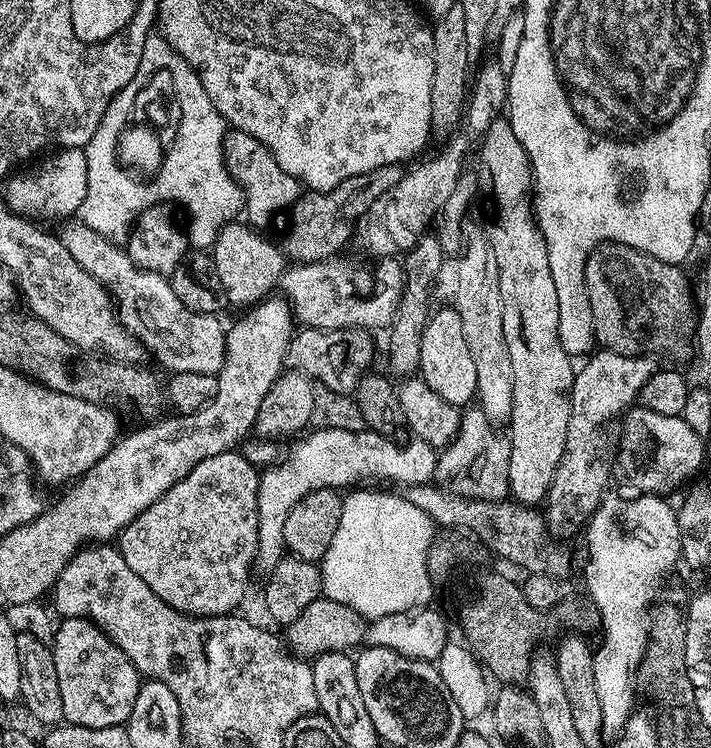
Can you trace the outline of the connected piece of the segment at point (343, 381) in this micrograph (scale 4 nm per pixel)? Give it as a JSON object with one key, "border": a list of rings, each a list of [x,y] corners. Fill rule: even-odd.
{"border":[[[305,328],[299,329],[291,340],[289,350],[287,351],[286,364],[291,371],[303,372],[309,380],[317,385],[324,385],[330,390],[340,392],[355,393],[356,385],[365,376],[373,366],[372,358],[374,356],[373,336],[367,329],[361,328]]]}

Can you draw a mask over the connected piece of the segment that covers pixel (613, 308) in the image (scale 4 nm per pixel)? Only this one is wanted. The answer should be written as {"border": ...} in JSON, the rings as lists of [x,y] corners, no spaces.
{"border":[[[599,244],[597,248],[593,248],[588,254],[586,262],[586,270],[584,271],[584,281],[589,288],[590,307],[593,310],[593,330],[595,332],[595,343],[601,349],[608,349],[617,352],[619,356],[635,356],[637,354],[657,354],[656,352],[669,352],[670,355],[676,356],[684,347],[689,347],[690,341],[694,336],[694,292],[692,296],[692,288],[688,285],[688,280],[684,277],[683,267],[675,264],[667,264],[658,258],[648,256],[645,252],[634,250],[630,246],[622,246],[621,244]]]}

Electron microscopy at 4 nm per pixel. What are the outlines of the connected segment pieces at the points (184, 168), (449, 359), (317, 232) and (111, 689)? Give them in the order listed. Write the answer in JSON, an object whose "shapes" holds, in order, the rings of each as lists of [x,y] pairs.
{"shapes":[[[[215,108],[213,112],[202,114],[202,134],[196,136],[196,150],[186,152],[186,160],[178,160],[178,166],[164,166],[160,180],[153,187],[142,186],[133,179],[124,176],[126,168],[120,166],[120,156],[114,152],[116,166],[110,164],[110,142],[108,132],[94,130],[94,138],[83,147],[87,167],[86,198],[83,199],[78,211],[79,219],[84,221],[90,230],[102,234],[107,240],[113,242],[127,241],[142,210],[151,204],[173,202],[184,204],[188,211],[188,224],[186,235],[189,245],[196,250],[211,249],[218,238],[218,234],[225,225],[235,221],[236,215],[244,212],[244,192],[238,182],[228,172],[224,161],[224,133],[226,121]]],[[[455,306],[440,308],[431,313],[422,334],[422,358],[419,375],[436,394],[446,398],[446,402],[457,406],[468,406],[476,395],[478,374],[474,370],[474,361],[462,335],[462,318],[458,318]]],[[[398,164],[382,166],[378,170],[370,170],[366,174],[358,174],[354,178],[346,178],[346,182],[338,182],[329,192],[305,191],[300,199],[292,205],[288,220],[288,229],[282,239],[282,251],[289,261],[298,264],[312,264],[315,260],[326,260],[337,255],[339,248],[348,244],[352,231],[363,221],[382,194],[404,177],[405,169]]],[[[83,616],[61,619],[50,647],[54,670],[58,670],[58,690],[62,690],[64,720],[87,728],[127,725],[142,677],[120,647]]]]}

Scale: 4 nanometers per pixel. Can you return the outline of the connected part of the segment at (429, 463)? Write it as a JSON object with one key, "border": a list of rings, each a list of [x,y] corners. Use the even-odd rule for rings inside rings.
{"border":[[[313,427],[305,431],[279,462],[260,472],[256,564],[270,570],[285,555],[286,518],[290,518],[290,510],[314,490],[344,490],[347,484],[356,484],[359,480],[393,480],[396,486],[429,483],[436,475],[437,449],[415,438],[409,439],[409,444],[403,448],[396,440],[369,430],[355,432]]]}

